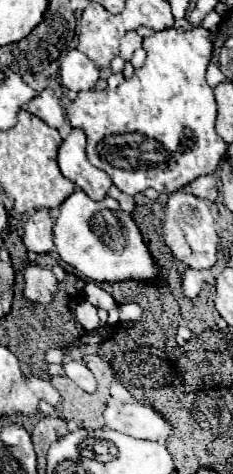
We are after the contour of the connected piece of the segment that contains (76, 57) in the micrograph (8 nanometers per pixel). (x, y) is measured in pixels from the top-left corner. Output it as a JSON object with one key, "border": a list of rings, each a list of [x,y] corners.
{"border":[[[73,49],[65,55],[65,59],[61,63],[61,81],[71,91],[93,89],[95,83],[99,81],[99,69],[95,67],[95,63],[89,57],[85,57],[81,51]]]}

